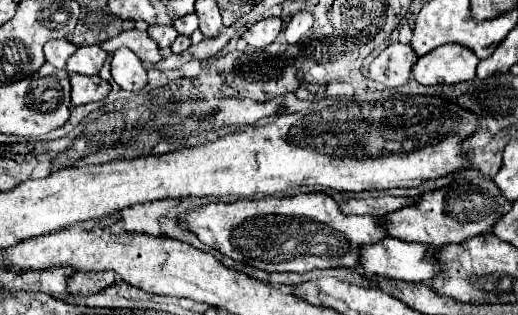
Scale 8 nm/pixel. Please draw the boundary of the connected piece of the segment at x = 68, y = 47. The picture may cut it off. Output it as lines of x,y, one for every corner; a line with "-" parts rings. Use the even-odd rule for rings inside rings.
65,38
63,40
51,40
51,42
45,44
45,58
47,58
47,62
51,62
57,68
65,68
67,58
75,50
77,50
77,46
71,44
71,42
67,42

